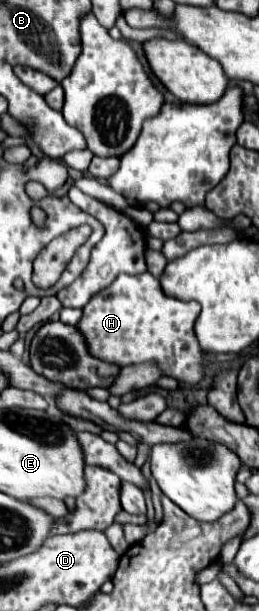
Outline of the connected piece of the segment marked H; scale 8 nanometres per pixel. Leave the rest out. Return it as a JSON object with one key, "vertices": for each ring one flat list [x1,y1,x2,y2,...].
{"vertices":[[150,272,140,276,120,274,82,308,82,320,76,328,86,338,88,352,98,360,122,368,130,364,156,362,164,376,172,376,174,380,186,384,198,384,204,380,208,364,226,364,232,360,230,354,210,352,210,356,206,356,200,348,194,334,198,314,200,306,196,302,182,302,166,296,160,282]]}

